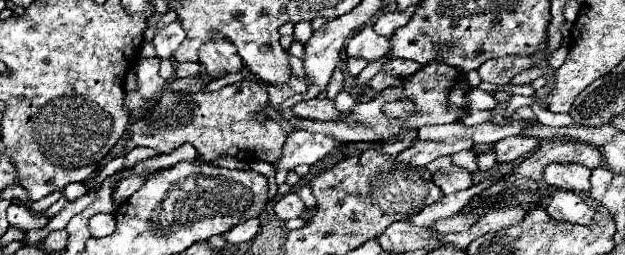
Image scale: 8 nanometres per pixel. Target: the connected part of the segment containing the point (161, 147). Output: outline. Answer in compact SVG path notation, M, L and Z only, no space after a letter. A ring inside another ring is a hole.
M240 80L216 92L164 92L158 104L152 108L150 116L146 114L142 120L130 124L126 152L136 146L150 146L158 154L168 154L180 144L190 142L206 162L220 156L234 156L246 162L272 164L280 158L288 134L276 120L266 114L268 106L268 92L254 80ZM258 114L266 114L264 122L258 120Z

